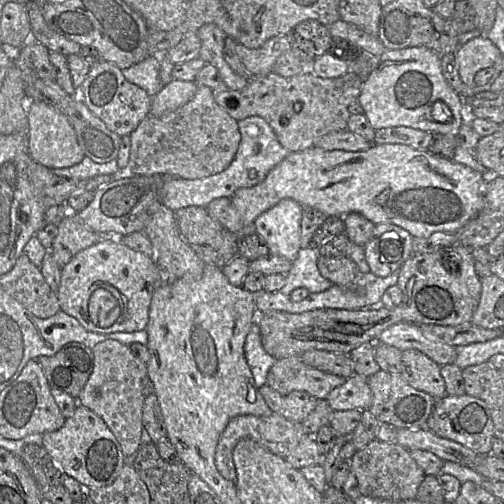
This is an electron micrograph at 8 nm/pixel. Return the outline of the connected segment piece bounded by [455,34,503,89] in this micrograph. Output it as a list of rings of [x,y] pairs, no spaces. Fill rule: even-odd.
[[[482,34],[459,46],[455,53],[459,76],[470,89],[475,86],[476,73],[484,68],[493,67],[503,56],[499,49]]]

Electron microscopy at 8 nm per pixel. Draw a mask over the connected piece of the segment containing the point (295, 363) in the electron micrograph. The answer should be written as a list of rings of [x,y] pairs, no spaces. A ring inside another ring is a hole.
[[[290,356],[276,360],[267,374],[265,385],[281,395],[304,391],[318,400],[326,400],[329,393],[346,379],[308,366],[299,356]]]

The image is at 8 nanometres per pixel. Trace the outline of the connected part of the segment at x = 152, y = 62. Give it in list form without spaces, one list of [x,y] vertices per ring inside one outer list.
[[[149,55],[144,60],[123,69],[124,77],[154,97],[162,88],[159,79],[160,55]]]

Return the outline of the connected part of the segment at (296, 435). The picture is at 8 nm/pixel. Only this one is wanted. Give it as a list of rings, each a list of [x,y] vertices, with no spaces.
[[[275,412],[268,416],[239,415],[228,422],[219,438],[215,452],[215,465],[222,477],[236,483],[237,474],[232,451],[241,439],[253,439],[268,448],[273,454],[285,458],[307,436],[301,423],[290,421]]]

